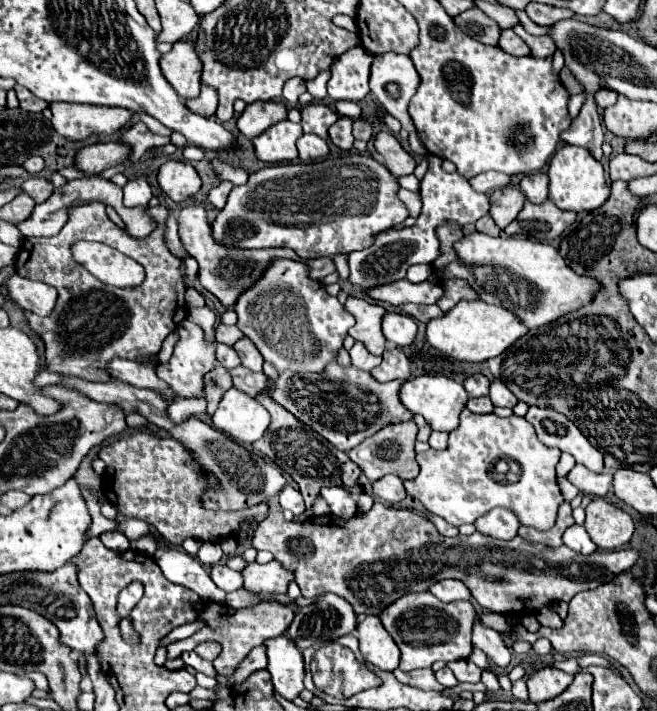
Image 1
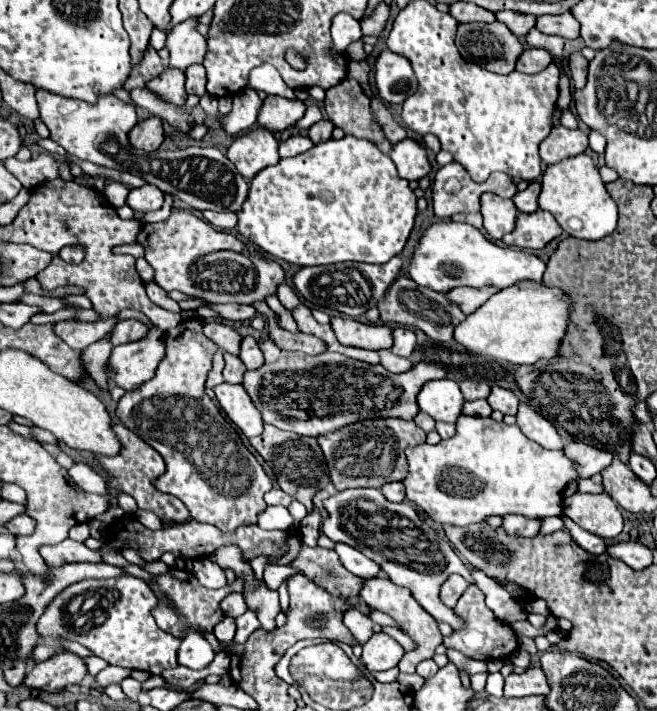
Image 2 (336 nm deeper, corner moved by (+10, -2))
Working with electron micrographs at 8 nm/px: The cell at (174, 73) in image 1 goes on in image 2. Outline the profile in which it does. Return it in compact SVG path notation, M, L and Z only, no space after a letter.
M185 20L173 26L173 30L167 34L167 48L171 52L169 68L187 70L191 64L203 64L207 42L205 38L195 30L197 20Z

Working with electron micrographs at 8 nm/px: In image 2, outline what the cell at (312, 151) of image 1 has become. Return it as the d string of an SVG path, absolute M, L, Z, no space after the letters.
M293 134L291 138L279 142L279 156L281 156L281 158L289 158L289 156L303 154L303 152L307 152L307 150L311 150L311 148L313 148L313 142L311 142L309 136Z

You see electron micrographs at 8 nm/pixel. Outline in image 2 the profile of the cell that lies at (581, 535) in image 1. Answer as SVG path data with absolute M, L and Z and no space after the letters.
M561 516L563 518L563 528L571 534L571 538L583 548L583 550L587 550L587 552L591 552L591 554L603 554L605 552L605 540L601 540L599 536L595 536L595 534L591 534L591 532L587 532L587 530L583 530L583 528L579 528L577 524L573 524L573 520L569 518L569 516Z

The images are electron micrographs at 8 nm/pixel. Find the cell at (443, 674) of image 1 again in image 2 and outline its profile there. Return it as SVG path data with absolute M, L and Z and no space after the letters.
M423 660L419 666L417 666L417 674L423 676L423 678L431 678L435 676L439 670L439 666L433 662L433 660Z

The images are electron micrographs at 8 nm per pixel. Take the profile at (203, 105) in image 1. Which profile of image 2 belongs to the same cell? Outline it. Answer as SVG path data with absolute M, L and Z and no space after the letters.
M193 64L191 68L185 70L185 76L187 76L187 84L185 84L185 90L187 94L195 94L195 96L205 96L207 90L205 90L205 68L201 64Z

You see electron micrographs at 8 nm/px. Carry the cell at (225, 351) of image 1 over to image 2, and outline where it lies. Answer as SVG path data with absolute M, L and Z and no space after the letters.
M227 352L223 356L225 356L225 368L223 368L225 382L239 384L243 380L243 374L245 374L245 364L239 360L239 356L227 354Z

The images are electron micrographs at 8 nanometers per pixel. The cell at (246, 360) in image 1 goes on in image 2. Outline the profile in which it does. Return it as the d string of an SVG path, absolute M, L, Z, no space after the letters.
M245 336L241 340L241 352L239 358L243 360L247 370L257 370L263 364L263 354L259 348L259 342L253 336Z

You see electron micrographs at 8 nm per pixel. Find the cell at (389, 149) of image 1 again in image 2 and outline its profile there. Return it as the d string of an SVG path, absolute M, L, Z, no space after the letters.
M405 138L393 144L393 150L389 156L395 162L399 176L405 180L421 180L431 170L425 148L411 138Z

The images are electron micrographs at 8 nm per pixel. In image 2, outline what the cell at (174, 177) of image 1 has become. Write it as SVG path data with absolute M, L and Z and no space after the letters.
M145 184L141 188L133 188L127 196L127 204L135 210L135 212L149 212L149 210L159 210L163 206L165 194L153 186L153 184Z

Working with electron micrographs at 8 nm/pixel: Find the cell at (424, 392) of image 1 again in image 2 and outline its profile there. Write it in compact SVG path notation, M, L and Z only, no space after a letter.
M443 378L427 382L417 396L419 410L429 414L433 420L455 424L461 414L463 394L455 380Z

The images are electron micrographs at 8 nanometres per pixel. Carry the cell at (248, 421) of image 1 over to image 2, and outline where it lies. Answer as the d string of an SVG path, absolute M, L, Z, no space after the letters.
M219 384L213 388L219 406L225 410L225 414L231 418L233 424L241 428L241 432L247 438L259 436L263 432L263 420L259 410L253 406L249 394L241 384Z

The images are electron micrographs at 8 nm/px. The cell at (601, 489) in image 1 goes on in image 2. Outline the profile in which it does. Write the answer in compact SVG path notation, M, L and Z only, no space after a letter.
M567 442L565 456L575 464L575 470L581 478L591 478L593 474L603 472L613 460L613 456L609 456L609 452L601 452L593 446L581 444L581 442Z

